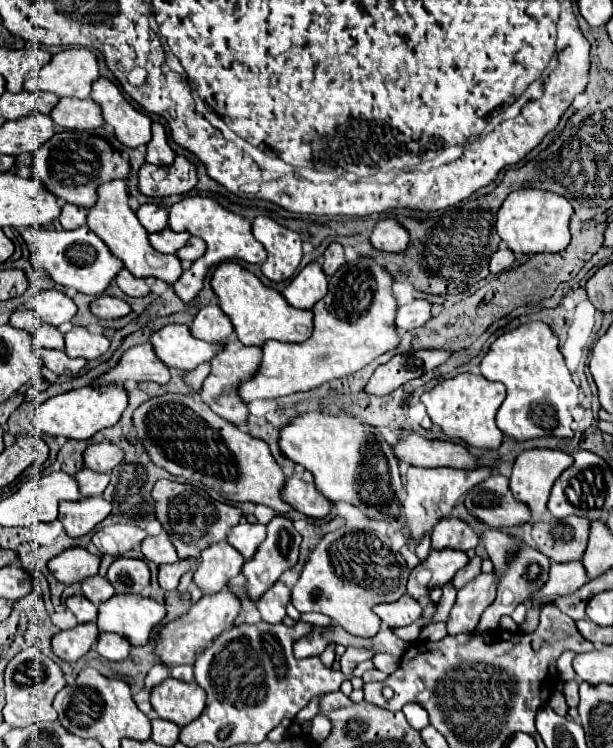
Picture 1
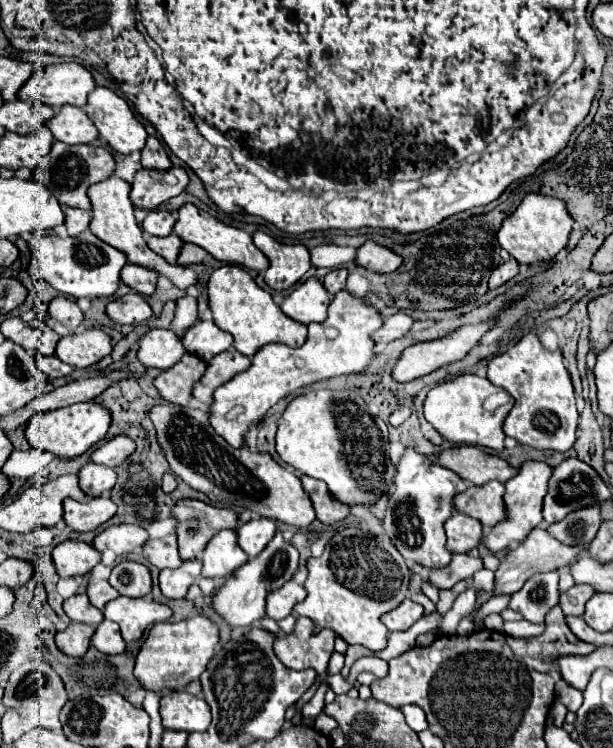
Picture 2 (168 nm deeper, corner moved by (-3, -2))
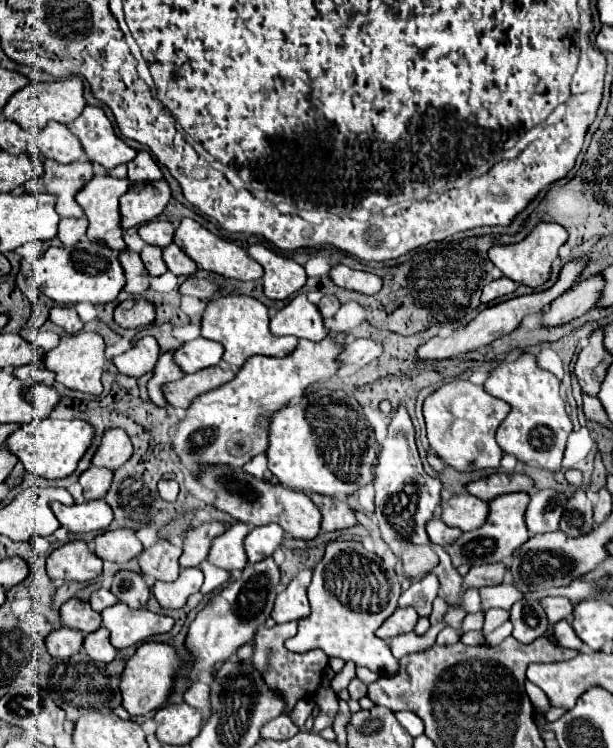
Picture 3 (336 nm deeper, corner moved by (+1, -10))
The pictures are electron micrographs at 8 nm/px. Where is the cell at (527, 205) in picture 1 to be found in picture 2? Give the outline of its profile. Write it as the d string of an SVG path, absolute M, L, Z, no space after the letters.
M528 193L518 209L504 219L502 229L498 231L498 243L506 249L520 265L540 265L554 259L568 243L574 219L568 215L566 205L556 197Z

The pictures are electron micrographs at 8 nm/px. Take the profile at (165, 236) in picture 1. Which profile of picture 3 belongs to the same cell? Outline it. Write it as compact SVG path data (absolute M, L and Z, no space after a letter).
M144 245L142 253L140 253L144 265L148 267L150 275L164 275L168 271L164 259L162 259L162 249L160 247L154 247L154 245Z

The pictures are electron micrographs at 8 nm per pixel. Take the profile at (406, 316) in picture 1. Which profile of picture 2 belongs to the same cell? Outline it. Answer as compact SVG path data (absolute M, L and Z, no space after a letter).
M396 313L384 321L384 325L376 331L376 335L372 335L372 341L386 345L386 343L402 337L404 333L408 333L412 329L412 323L414 323L412 317L408 317L404 313Z

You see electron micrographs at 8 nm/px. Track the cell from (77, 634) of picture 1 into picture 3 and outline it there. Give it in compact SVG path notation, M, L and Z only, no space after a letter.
M62 627L58 631L52 631L46 637L48 653L56 659L68 659L68 657L76 655L82 649L82 643L84 643L84 633L70 629L70 627Z

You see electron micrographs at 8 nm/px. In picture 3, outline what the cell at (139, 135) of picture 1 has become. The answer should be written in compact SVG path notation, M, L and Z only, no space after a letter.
M86 105L80 117L70 125L70 131L80 139L86 159L112 169L120 163L130 163L136 149L128 147L114 131L112 121L102 107Z

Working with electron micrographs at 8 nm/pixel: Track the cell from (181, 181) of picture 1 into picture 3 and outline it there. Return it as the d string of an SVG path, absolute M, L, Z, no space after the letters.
M166 179L150 183L130 183L130 189L120 199L122 227L130 229L134 225L156 219L168 205L170 197L172 193Z

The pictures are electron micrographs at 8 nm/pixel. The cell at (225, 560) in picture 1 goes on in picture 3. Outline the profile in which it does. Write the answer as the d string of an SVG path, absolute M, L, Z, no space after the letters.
M244 523L230 525L220 537L212 541L210 553L206 561L214 567L220 567L224 571L236 571L244 569L246 565L246 553L244 553L244 537L248 535L248 527Z

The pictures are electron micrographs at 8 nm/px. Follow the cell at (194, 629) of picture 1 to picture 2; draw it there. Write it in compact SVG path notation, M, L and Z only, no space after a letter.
M194 615L178 623L156 623L150 631L146 641L140 647L136 657L134 675L140 681L142 689L160 693L162 689L184 689L190 681L198 679L206 669L208 661L214 655L218 645L218 629L214 623L208 621L204 615Z

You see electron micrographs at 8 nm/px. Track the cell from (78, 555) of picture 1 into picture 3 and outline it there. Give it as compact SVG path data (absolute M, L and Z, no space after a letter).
M70 541L50 553L46 559L50 579L90 581L102 571L102 559L96 557L84 541Z

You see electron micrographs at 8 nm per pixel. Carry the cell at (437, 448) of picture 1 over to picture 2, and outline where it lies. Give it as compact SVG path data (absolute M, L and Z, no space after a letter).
M468 445L442 451L436 457L436 463L446 469L452 469L456 475L460 475L464 481L472 485L484 485L492 479L506 483L518 473L504 459L486 455L478 447L468 447Z

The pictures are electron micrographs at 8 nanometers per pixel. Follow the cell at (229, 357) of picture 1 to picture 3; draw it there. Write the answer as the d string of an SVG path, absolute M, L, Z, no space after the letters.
M208 367L208 369L196 371L192 375L186 375L184 379L178 379L176 383L164 385L164 395L166 395L166 401L172 407L188 409L198 395L208 393L208 391L228 383L230 379L234 379L234 371L232 369Z

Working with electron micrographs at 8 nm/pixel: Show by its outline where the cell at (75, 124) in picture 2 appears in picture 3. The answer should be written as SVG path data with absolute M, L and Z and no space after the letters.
M52 121L48 123L30 145L30 153L50 157L58 163L72 163L84 157L84 149L68 125Z

